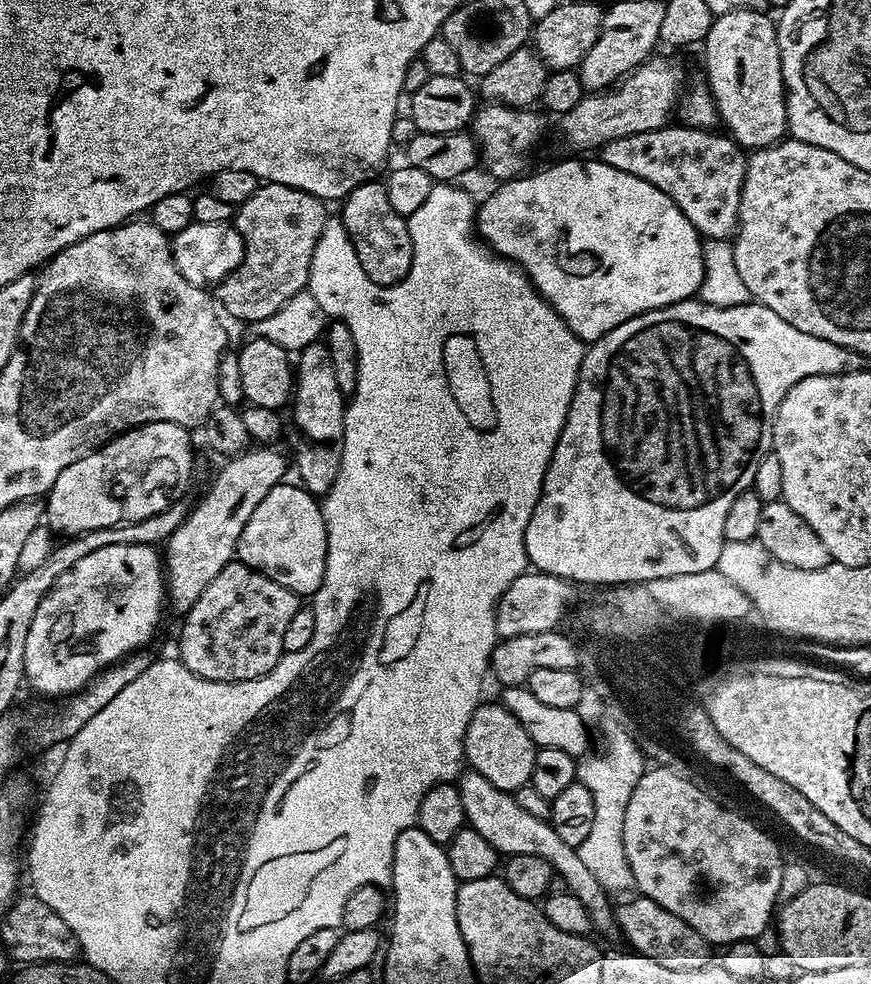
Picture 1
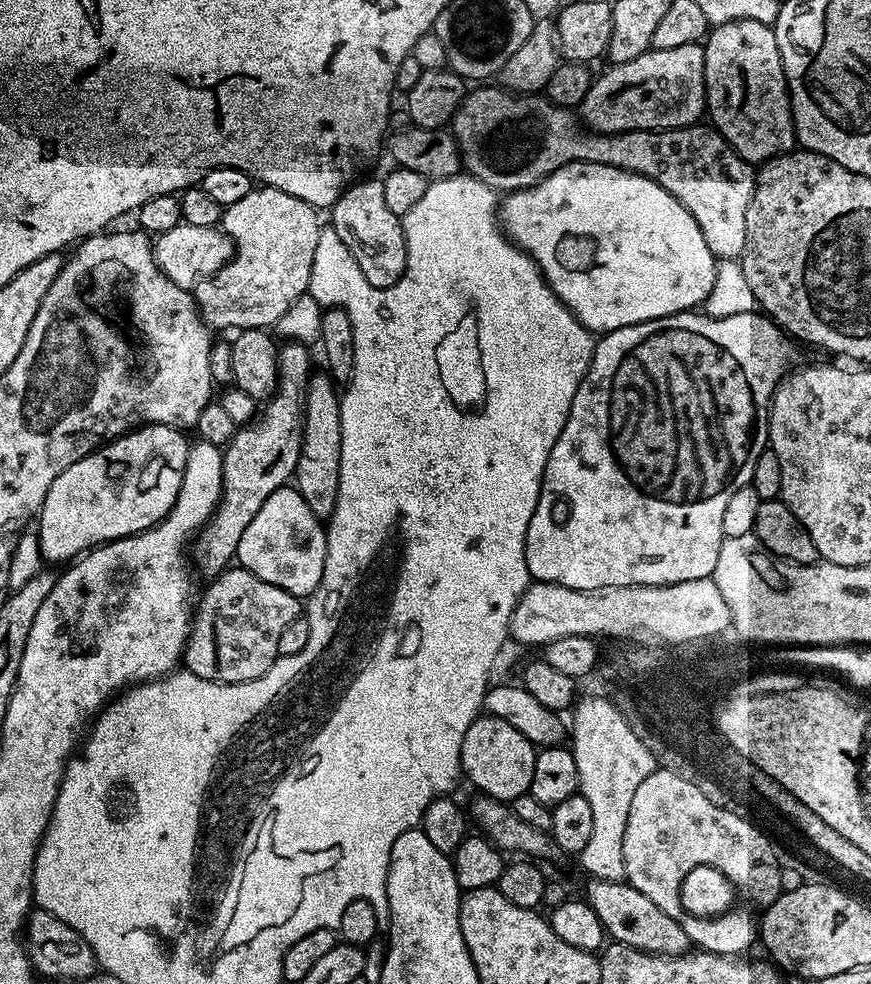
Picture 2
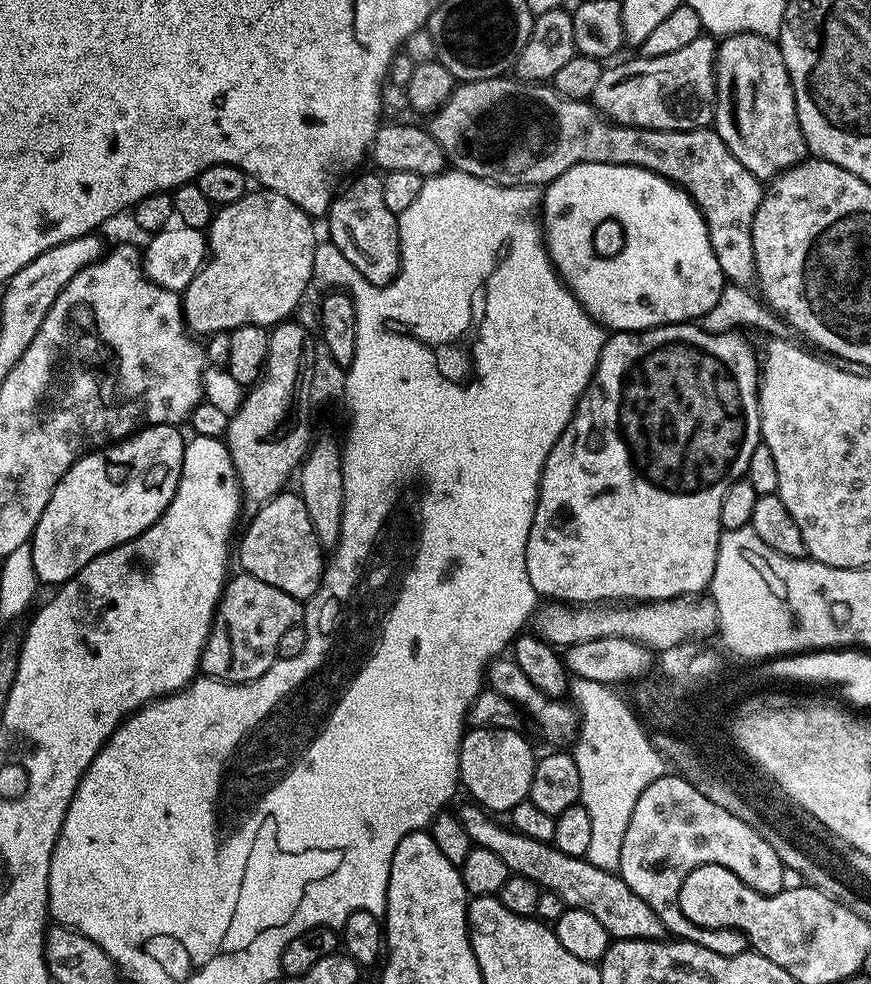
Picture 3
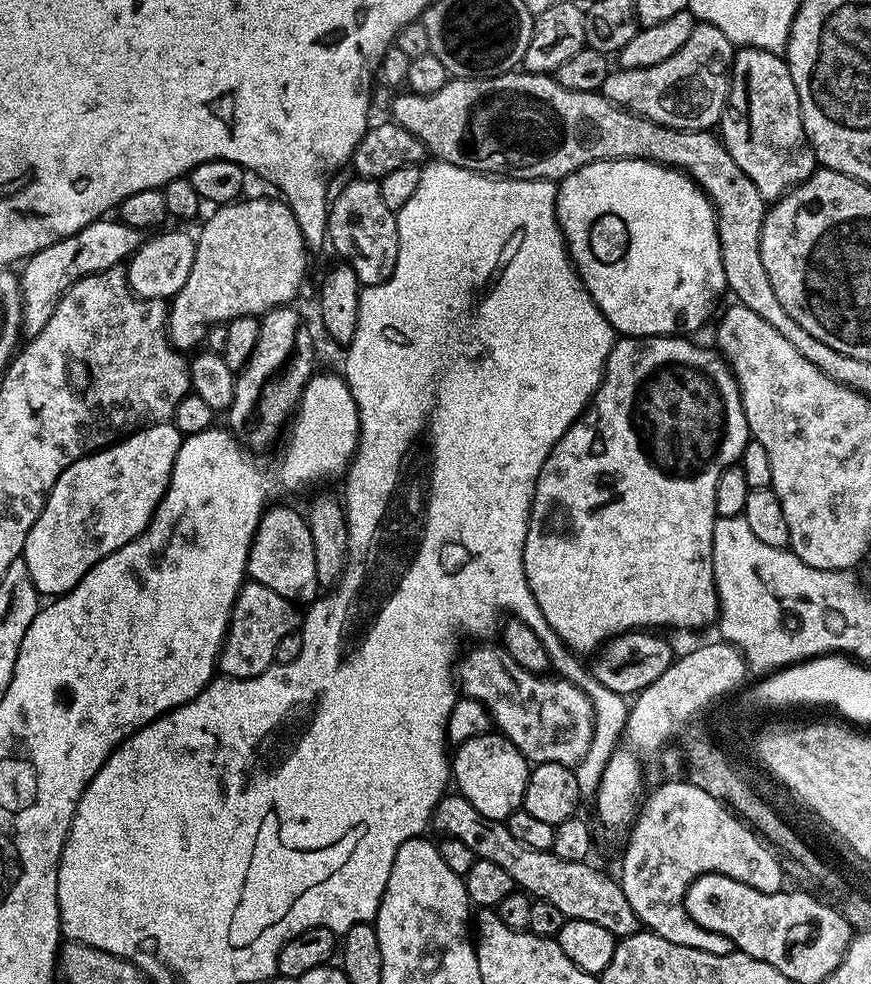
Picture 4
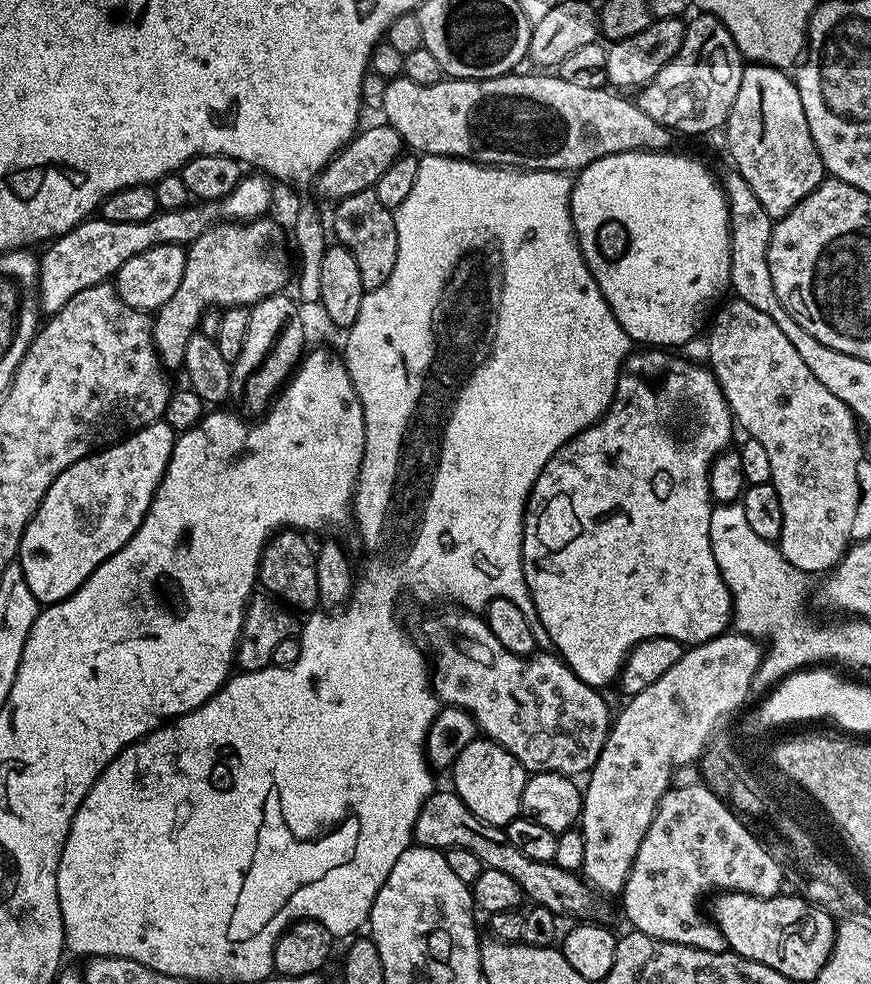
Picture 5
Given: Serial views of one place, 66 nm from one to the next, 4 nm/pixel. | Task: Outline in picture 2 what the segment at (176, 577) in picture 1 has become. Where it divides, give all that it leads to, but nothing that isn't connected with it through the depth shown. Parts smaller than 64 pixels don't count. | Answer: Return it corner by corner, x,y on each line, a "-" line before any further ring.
297,342
285,343
280,348
276,391
259,409
256,419
251,424
237,427
232,441
223,445
220,505
194,540
195,567
197,564
201,574
207,578
219,576
233,563
238,542
246,526
250,526
254,514
262,510
262,502
266,502
274,490
285,487
295,477
298,454
302,450
308,379
314,375
312,356
308,352
311,352
309,345

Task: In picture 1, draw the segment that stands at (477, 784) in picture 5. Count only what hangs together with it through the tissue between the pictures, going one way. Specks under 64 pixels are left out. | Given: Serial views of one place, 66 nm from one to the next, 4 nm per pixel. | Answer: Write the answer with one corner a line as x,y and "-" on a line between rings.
499,702
480,703
466,726
464,759
467,767
482,774
482,778
487,778
503,792
514,794
522,785
531,781
536,749
537,746
530,734
522,730
518,718
514,718
514,714
510,714
510,710
506,710

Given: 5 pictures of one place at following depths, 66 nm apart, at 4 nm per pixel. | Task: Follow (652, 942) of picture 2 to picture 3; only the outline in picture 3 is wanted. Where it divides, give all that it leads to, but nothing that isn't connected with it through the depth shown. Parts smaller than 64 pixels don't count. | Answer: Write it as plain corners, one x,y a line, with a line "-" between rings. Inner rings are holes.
467,802
458,809
460,822
473,845
485,848
501,858
509,873
530,878
546,892
558,894
569,908
587,910
602,922
612,940
663,940
666,936
664,923
626,886
616,872
598,870
583,856
562,854
551,843
540,844
534,838
526,838
511,827
495,824
493,817
475,802
-
492,819
492,820
491,820

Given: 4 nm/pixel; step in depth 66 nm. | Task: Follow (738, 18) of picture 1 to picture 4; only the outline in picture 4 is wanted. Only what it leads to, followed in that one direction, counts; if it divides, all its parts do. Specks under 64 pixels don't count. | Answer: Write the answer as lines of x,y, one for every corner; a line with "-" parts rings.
736,48
728,81
728,104
720,116
718,135
723,140
730,158
742,166
746,178
758,186
765,202
775,202
789,190
802,183
816,171
818,161
802,122
802,110
798,102
798,90
794,90
794,78
790,78
788,61
783,55
757,48

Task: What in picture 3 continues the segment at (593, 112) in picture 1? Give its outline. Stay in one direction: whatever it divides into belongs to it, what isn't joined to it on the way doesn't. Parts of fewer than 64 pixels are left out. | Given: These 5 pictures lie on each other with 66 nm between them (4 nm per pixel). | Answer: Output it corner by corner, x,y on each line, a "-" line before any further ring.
702,34
694,38
682,50
674,54
661,56
637,55
637,60
624,60
621,64
612,62
607,65
598,81
598,87
590,101
601,116
614,124
638,126
650,130
698,130
707,128
713,123
716,114
716,49
717,41
711,35

